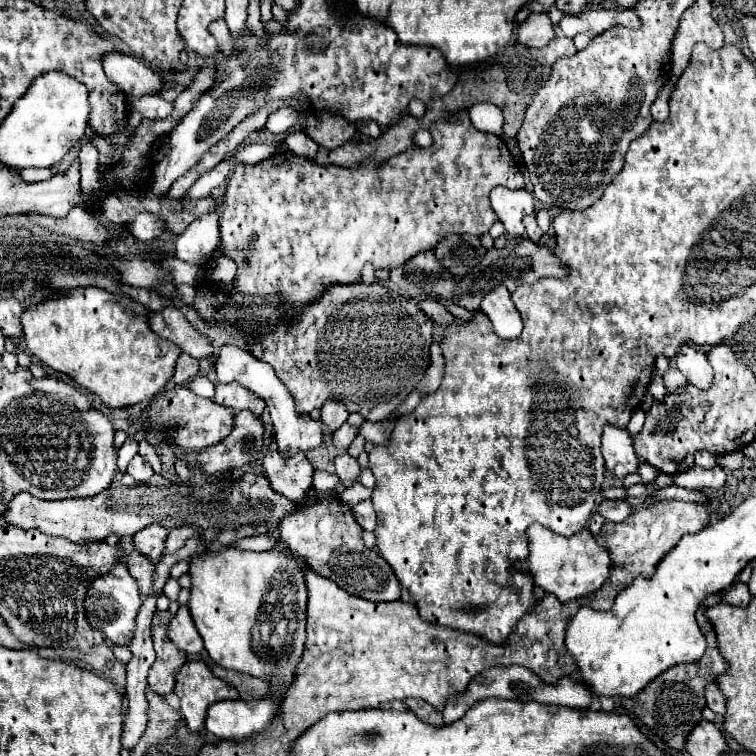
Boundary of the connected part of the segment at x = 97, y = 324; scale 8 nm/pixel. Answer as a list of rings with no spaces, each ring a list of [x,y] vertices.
[[[97,287],[67,289],[63,291],[63,295],[47,299],[47,303],[31,307],[31,311],[23,311],[21,325],[25,333],[27,351],[33,357],[37,357],[47,367],[71,377],[91,393],[99,395],[101,401],[109,407],[129,407],[143,401],[151,401],[173,377],[173,367],[181,353],[175,343],[159,339],[159,335],[151,331],[147,319],[143,321],[143,305],[111,295]]]

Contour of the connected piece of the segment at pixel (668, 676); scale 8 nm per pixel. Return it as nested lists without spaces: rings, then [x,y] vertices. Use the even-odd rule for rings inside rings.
[[[703,605],[697,611],[697,623],[699,623],[701,631],[707,633],[705,655],[695,663],[671,667],[671,671],[665,671],[663,675],[659,675],[659,679],[653,679],[639,695],[635,695],[633,699],[627,701],[629,715],[633,715],[637,719],[637,723],[641,725],[643,733],[651,739],[651,743],[655,743],[657,747],[663,747],[663,749],[679,751],[679,753],[685,751],[687,731],[691,731],[691,727],[695,727],[695,723],[699,723],[703,717],[701,713],[707,705],[705,703],[705,685],[715,683],[719,679],[719,675],[723,675],[727,669],[727,661],[719,653],[715,629],[713,629],[711,621],[705,617],[705,611],[707,611],[707,607],[703,607]]]

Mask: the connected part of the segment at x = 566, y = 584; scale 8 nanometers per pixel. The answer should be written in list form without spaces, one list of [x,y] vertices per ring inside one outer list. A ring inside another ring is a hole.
[[[533,523],[527,529],[529,537],[529,557],[521,563],[533,575],[535,585],[543,587],[547,593],[553,593],[561,603],[569,603],[571,599],[579,599],[583,595],[591,595],[603,587],[611,571],[609,553],[595,541],[593,533],[585,527],[583,531],[565,537],[555,535],[555,531]]]

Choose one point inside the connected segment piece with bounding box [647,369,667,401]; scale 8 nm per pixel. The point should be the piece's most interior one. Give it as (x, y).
(657, 389)

